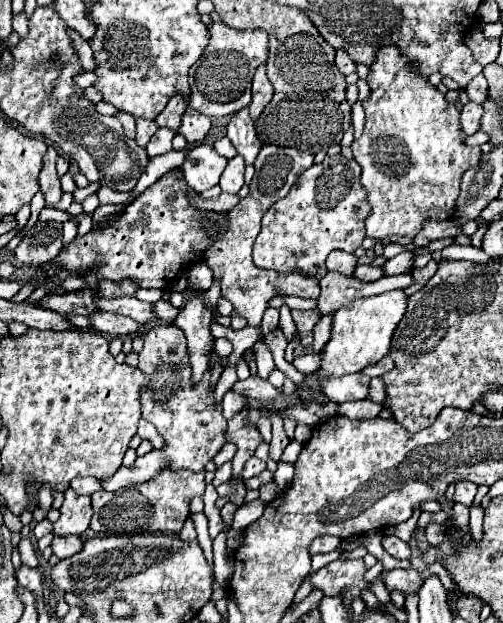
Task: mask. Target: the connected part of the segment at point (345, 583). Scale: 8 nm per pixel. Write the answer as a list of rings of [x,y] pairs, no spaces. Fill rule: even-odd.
[[[337,559],[317,573],[311,575],[311,583],[315,589],[325,591],[325,595],[341,595],[343,603],[351,607],[353,597],[361,597],[361,589],[369,589],[371,585],[363,581],[365,575],[363,559]]]

